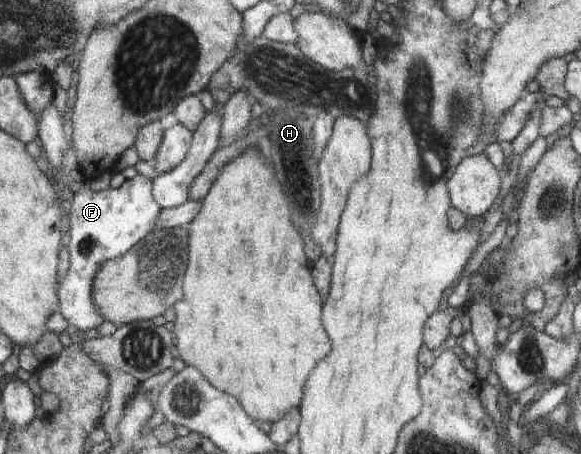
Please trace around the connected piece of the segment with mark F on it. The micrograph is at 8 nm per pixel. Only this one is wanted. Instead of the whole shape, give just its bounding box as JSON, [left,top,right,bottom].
[58,173,160,332]

